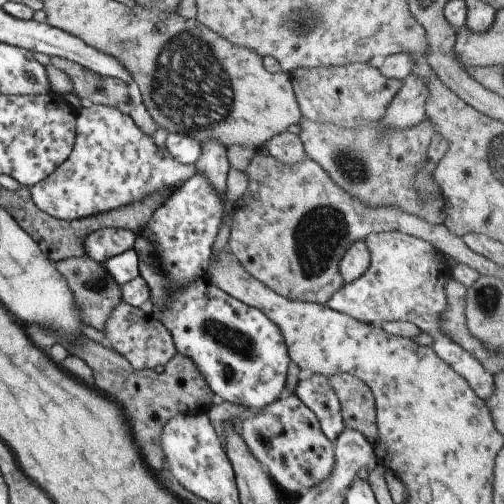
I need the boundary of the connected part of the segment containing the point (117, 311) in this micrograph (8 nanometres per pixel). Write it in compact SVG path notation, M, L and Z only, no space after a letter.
M123 300L111 310L102 332L109 341L110 349L127 360L135 370L151 370L155 366L164 366L176 353L170 332L161 322Z

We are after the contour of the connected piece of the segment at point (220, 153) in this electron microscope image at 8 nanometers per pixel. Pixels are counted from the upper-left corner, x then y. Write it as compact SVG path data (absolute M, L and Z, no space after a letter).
M207 140L207 142L201 145L201 158L193 164L195 166L195 172L201 174L207 180L207 184L221 198L221 210L223 210L221 221L229 214L229 209L233 209L233 205L225 200L225 192L223 192L225 190L226 176L229 168L229 162L227 162L227 154L225 152L227 152L227 146L223 146L217 140Z

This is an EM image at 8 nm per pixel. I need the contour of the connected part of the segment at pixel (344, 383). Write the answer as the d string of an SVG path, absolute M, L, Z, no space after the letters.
M347 373L328 375L329 386L339 402L344 428L359 431L373 446L377 438L375 406L369 387Z

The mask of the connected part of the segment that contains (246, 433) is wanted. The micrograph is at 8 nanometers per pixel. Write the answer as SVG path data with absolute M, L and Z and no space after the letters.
M295 394L286 398L277 398L275 402L271 402L269 406L265 406L261 410L249 410L238 423L241 429L239 436L243 440L243 444L247 446L249 454L261 464L265 474L276 487L285 488L298 495L301 490L309 490L329 478L329 474L333 470L333 443L323 436L314 412L311 412L311 409L307 408Z

